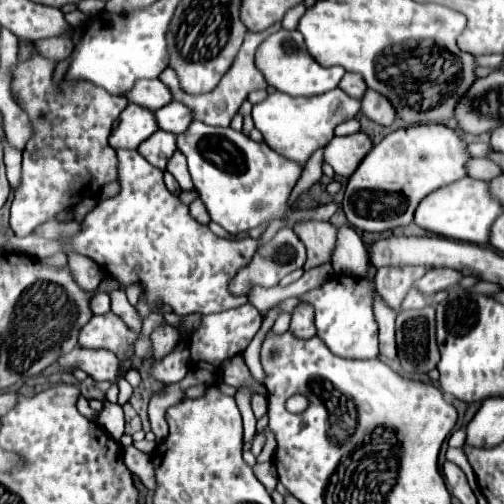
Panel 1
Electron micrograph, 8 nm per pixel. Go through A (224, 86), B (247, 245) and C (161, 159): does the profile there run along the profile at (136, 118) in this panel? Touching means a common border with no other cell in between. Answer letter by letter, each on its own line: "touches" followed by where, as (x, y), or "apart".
A: apart
B: touches (126, 148)
C: touches (146, 139)

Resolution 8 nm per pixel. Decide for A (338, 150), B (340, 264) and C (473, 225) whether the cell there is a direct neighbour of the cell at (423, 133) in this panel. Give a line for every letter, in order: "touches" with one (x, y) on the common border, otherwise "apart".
A: touches (360, 162)
B: touches (355, 229)
C: touches (435, 190)

